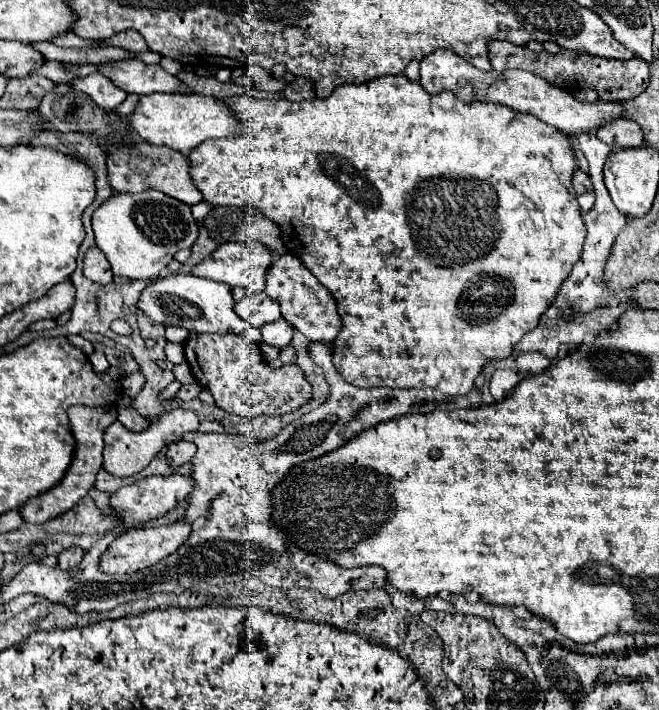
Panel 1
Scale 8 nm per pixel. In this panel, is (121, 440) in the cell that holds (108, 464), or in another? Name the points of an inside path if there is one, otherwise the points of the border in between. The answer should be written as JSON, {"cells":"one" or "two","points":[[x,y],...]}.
{"cells":"one","points":[[117,452]]}

